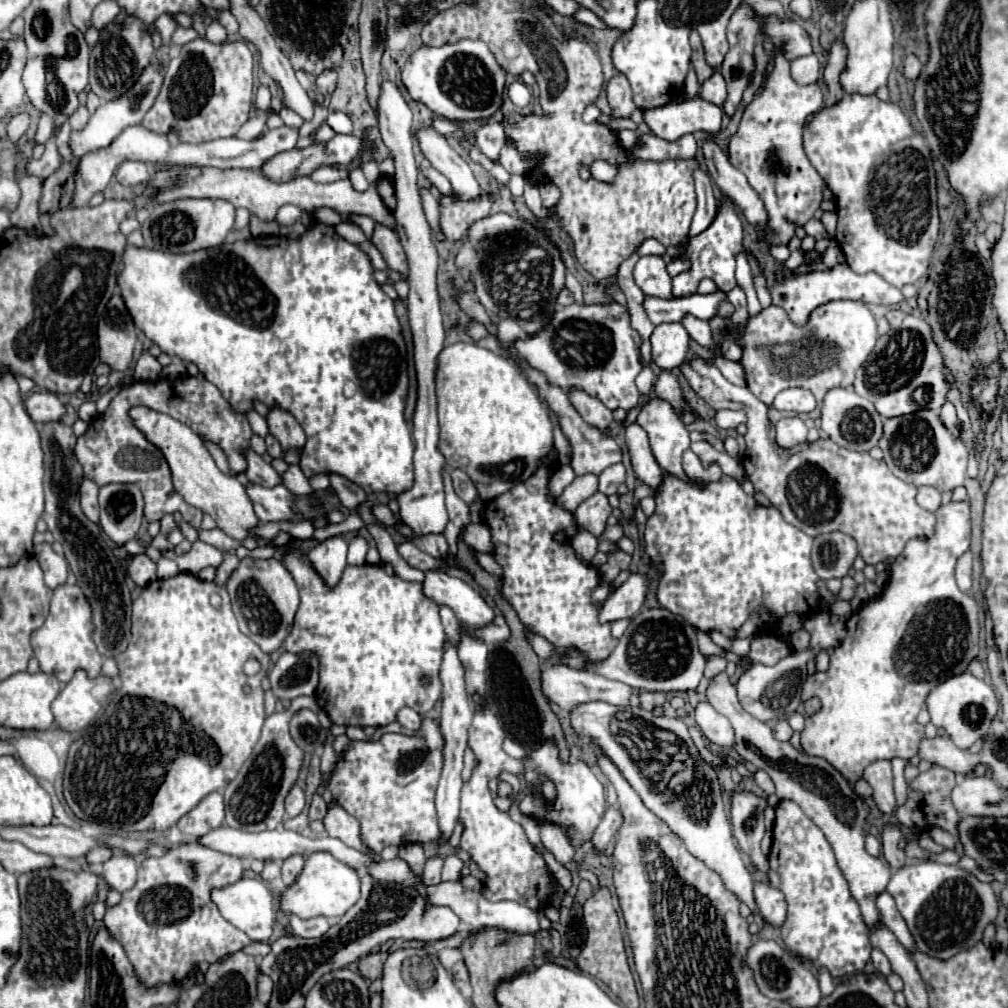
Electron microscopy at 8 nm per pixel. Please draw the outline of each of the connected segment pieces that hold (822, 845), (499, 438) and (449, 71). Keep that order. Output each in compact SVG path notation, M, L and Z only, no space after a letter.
M782 800L776 806L768 860L768 882L782 890L788 902L788 918L782 926L782 940L788 952L802 962L810 960L816 968L826 968L834 978L864 970L872 950L870 928L862 920L860 906L836 866L832 846L822 830L792 800Z
M456 342L440 352L440 358L436 360L436 398L440 422L438 450L450 468L464 470L470 476L484 502L490 502L518 482L530 478L542 456L554 446L550 416L528 380L506 358L480 348L478 344Z
M460 40L440 48L418 48L402 70L408 94L448 120L478 120L492 116L504 96L506 74L482 40Z

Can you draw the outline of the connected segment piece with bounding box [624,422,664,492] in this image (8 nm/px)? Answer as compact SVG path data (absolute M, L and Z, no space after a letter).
M634 422L626 426L624 436L626 436L626 444L628 444L628 452L630 452L636 478L656 492L660 488L660 482L664 482L664 472L650 452L646 430Z

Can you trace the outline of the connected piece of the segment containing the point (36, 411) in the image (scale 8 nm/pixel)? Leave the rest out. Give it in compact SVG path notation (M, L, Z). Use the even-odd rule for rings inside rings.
M34 392L24 398L24 408L34 422L60 420L64 414L62 400L52 392Z

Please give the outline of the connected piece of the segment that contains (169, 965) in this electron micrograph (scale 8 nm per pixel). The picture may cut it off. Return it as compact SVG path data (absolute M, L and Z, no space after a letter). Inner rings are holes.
M200 844L178 846L178 848L168 850L162 858L142 860L136 886L122 894L120 904L106 910L104 926L124 946L138 978L146 986L180 982L184 976L194 972L194 964L198 964L202 960L218 962L222 956L238 952L252 942L242 930L238 930L226 918L222 918L222 914L216 910L216 904L210 900L212 888L222 888L226 884L240 880L242 870L244 870L244 866L242 866L240 858L214 852Z

